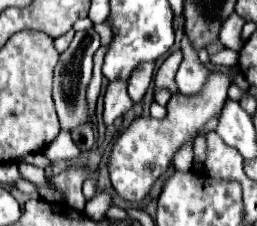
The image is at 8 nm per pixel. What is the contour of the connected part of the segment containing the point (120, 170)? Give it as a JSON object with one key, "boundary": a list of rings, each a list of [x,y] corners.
{"boundary":[[[212,70],[208,74],[208,84],[204,84],[204,90],[192,94],[192,96],[182,96],[174,94],[168,102],[168,114],[164,120],[154,120],[154,118],[136,118],[116,140],[110,156],[110,180],[114,190],[118,192],[120,198],[124,200],[142,200],[152,184],[170,168],[172,156],[178,152],[178,148],[196,132],[200,130],[214,114],[220,112],[224,106],[224,100],[228,98],[228,86],[232,84],[232,74]]]}

